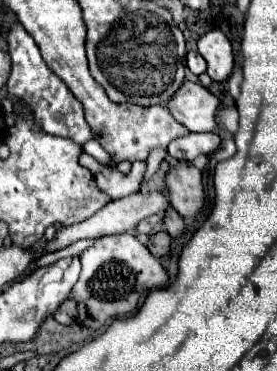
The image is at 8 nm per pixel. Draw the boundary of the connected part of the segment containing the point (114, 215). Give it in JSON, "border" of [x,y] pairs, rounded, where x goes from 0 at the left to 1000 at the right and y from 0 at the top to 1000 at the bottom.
{"border":[[[495,515],[495,520],[473,520],[444,536],[422,536],[422,542],[394,542],[365,569],[350,569],[336,585],[321,585],[314,596],[300,601],[278,601],[278,606],[256,606],[256,612],[220,612],[191,650],[177,650],[155,671],[155,682],[199,682],[199,677],[220,677],[292,644],[350,644],[350,639],[379,639],[379,633],[444,633],[444,628],[466,628],[473,617],[495,612],[502,596],[516,596],[523,585],[538,580],[560,580],[560,574],[588,574],[596,558],[603,558],[603,526],[596,520],[567,520],[567,515]]]}

